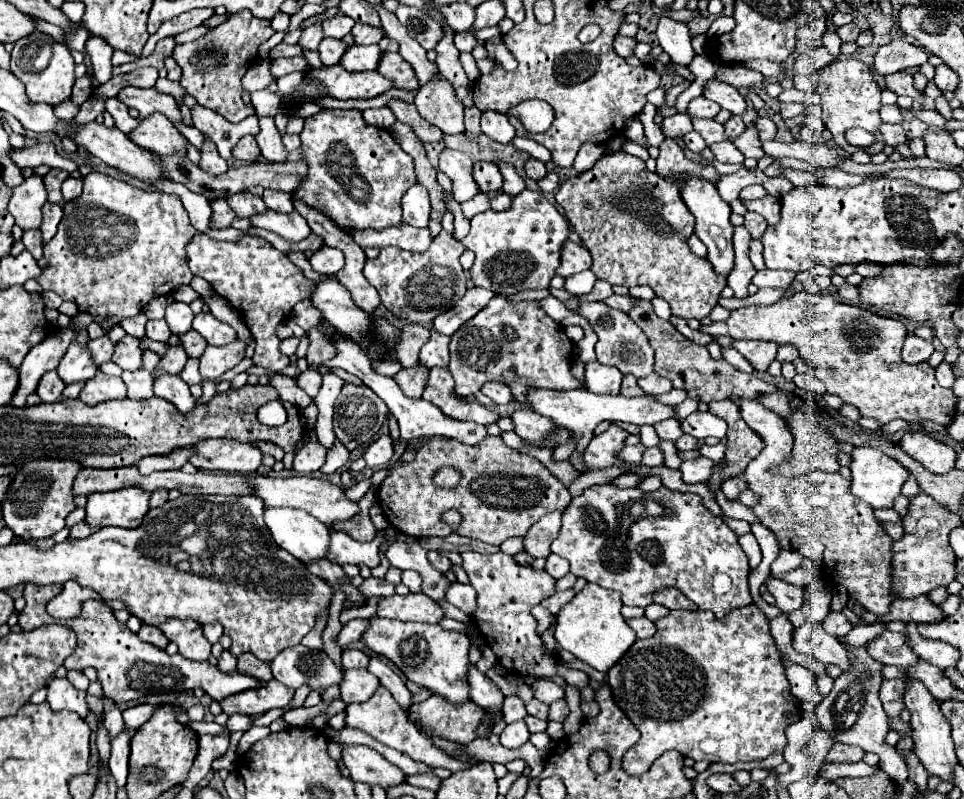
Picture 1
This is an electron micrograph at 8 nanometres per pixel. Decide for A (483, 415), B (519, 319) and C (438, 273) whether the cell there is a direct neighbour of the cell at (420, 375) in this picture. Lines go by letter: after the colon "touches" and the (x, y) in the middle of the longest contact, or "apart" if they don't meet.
A: touches (427, 382)
B: apart
C: apart

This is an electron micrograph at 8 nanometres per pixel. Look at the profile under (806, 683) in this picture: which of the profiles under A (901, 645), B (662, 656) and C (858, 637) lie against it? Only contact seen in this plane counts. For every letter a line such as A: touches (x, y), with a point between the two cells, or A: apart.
A: apart
B: touches (790, 684)
C: apart

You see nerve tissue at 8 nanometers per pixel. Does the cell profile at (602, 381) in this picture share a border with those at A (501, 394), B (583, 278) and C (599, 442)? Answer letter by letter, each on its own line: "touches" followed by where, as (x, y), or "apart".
A: apart
B: apart
C: apart

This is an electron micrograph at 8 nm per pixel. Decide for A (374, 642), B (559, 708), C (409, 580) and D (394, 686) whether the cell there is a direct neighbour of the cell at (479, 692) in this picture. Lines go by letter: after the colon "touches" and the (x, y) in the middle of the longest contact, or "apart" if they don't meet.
A: touches (467, 682)
B: apart
C: apart
D: apart

